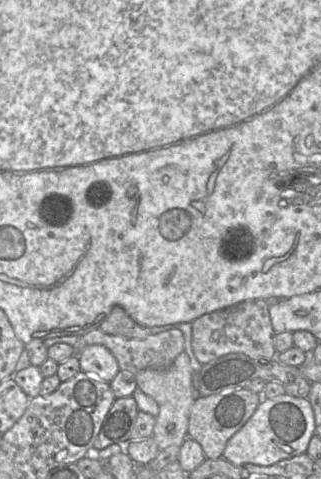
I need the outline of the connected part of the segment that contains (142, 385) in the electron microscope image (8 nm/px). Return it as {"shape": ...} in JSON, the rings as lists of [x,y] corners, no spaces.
{"shape":[[[183,351],[174,362],[166,369],[144,369],[135,375],[137,386],[146,395],[153,398],[159,406],[159,415],[156,417],[156,424],[153,430],[153,439],[160,450],[169,446],[181,446],[188,437],[189,414],[195,400],[193,393],[193,369],[188,355]]]}

